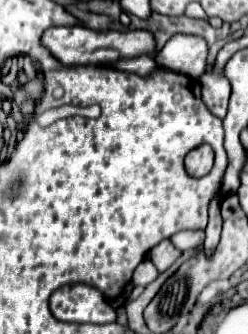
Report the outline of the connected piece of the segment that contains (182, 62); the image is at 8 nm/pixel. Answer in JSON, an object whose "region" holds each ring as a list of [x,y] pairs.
{"region":[[[175,34],[155,56],[155,62],[161,68],[171,68],[173,72],[191,78],[199,78],[205,72],[205,60],[207,60],[207,42],[199,36],[185,36],[185,34]]]}

